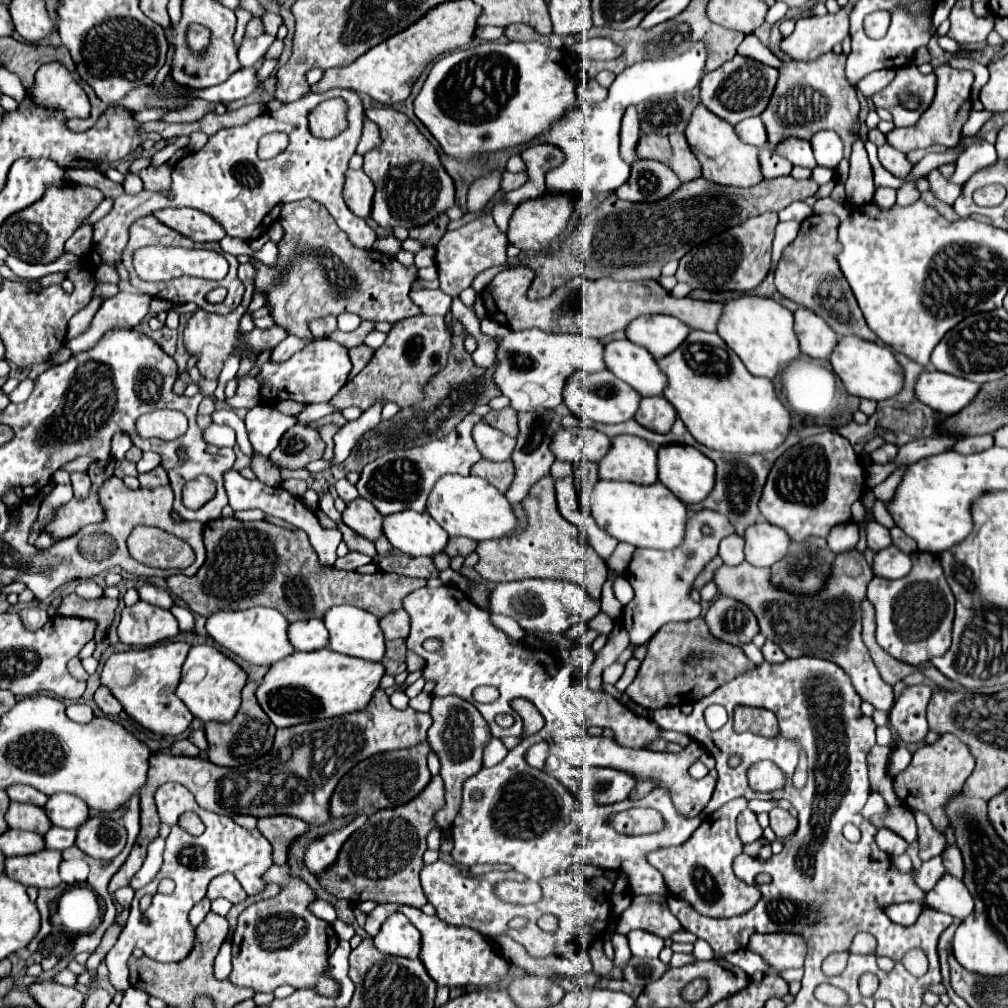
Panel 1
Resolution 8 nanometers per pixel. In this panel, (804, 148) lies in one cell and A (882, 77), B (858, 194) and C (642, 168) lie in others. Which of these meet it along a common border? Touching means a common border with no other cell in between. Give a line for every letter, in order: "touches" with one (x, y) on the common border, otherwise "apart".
A: apart
B: apart
C: apart

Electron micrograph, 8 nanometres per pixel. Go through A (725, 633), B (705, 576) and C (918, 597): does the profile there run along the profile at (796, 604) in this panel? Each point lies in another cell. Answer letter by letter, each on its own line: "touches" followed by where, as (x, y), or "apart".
A: touches (745, 605)
B: touches (714, 571)
C: touches (868, 585)

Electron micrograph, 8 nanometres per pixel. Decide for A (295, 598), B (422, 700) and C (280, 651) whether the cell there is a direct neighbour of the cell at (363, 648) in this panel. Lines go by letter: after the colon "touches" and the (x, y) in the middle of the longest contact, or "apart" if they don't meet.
A: touches (355, 607)
B: apart
C: apart

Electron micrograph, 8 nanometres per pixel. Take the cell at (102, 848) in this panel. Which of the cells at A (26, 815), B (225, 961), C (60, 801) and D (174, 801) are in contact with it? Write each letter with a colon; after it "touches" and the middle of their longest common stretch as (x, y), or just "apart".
A: apart
B: apart
C: touches (84, 823)
D: apart

